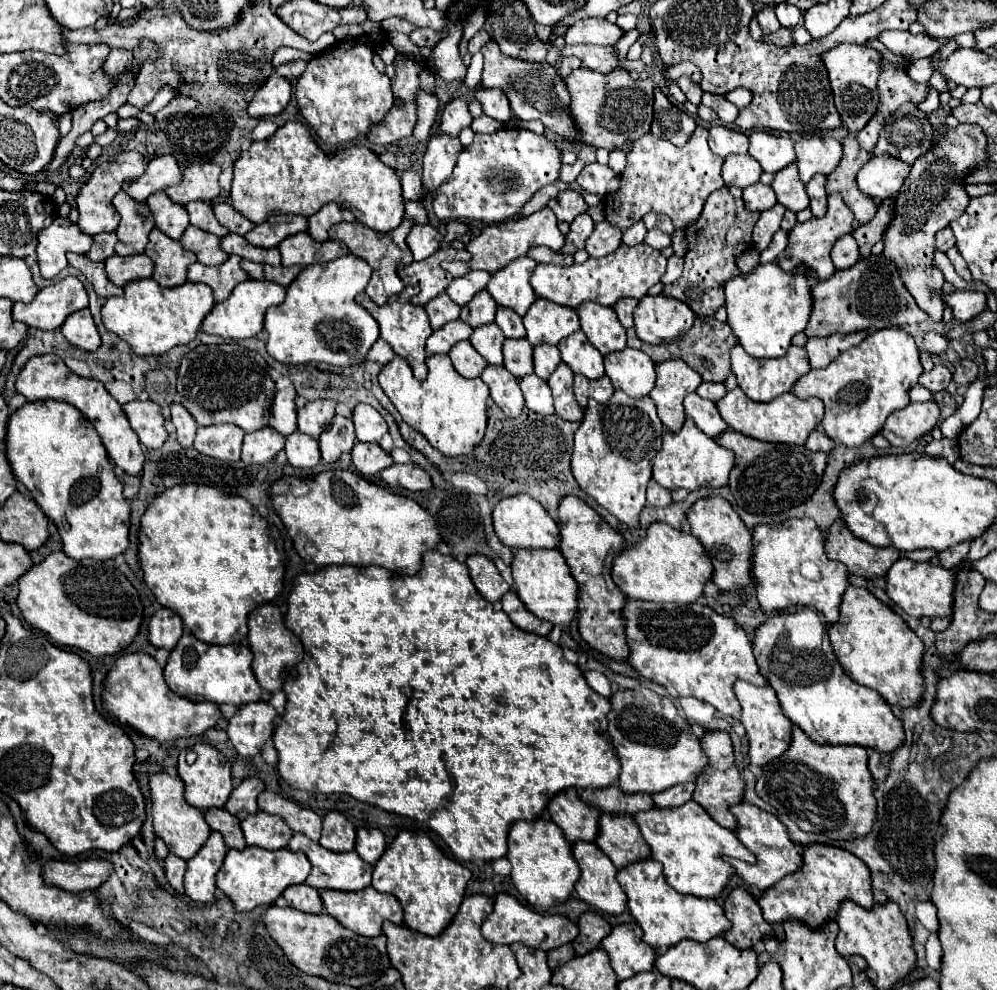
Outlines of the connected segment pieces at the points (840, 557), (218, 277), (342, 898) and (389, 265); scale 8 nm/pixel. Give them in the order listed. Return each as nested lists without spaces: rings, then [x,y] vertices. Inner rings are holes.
[[[838,517],[826,533],[826,553],[832,561],[844,563],[852,575],[866,579],[884,577],[892,563],[900,559],[898,549],[874,547],[858,537],[852,537],[842,517]]]
[[[230,255],[230,259],[218,267],[206,267],[202,263],[194,263],[188,269],[188,281],[200,281],[200,283],[210,285],[214,289],[216,303],[224,301],[232,293],[234,285],[246,279],[248,279],[248,273],[242,275],[240,257],[236,255]]]
[[[366,887],[362,891],[330,891],[320,889],[320,899],[330,917],[334,917],[342,927],[364,935],[364,937],[378,937],[382,933],[382,921],[392,921],[396,925],[402,923],[402,907],[398,899],[390,893],[380,893],[374,887]]]
[[[354,221],[354,223],[338,223],[338,225],[332,225],[332,229],[330,229],[330,239],[344,243],[350,249],[352,255],[364,259],[372,267],[374,273],[372,273],[372,279],[370,279],[370,283],[366,287],[366,293],[378,305],[384,305],[388,301],[388,297],[398,295],[404,289],[404,283],[398,277],[396,269],[398,269],[398,265],[412,263],[412,253],[410,253],[408,245],[406,245],[406,233],[410,229],[412,229],[410,221],[400,223],[394,229],[394,233],[384,233],[384,235],[368,229],[366,225],[360,225],[358,221]]]

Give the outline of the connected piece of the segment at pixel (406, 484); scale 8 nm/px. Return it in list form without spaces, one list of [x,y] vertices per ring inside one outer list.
[[[394,463],[382,471],[382,479],[390,487],[402,487],[408,491],[426,491],[428,487],[432,487],[430,475],[424,469],[416,467],[414,463],[406,463],[406,465]]]

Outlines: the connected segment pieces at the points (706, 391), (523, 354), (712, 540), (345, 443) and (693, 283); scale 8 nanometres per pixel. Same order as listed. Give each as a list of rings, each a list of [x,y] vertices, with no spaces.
[[[702,383],[698,389],[696,389],[696,393],[700,395],[700,397],[704,397],[704,399],[710,399],[710,401],[720,401],[724,395],[726,395],[726,387],[724,387],[724,383],[720,383],[720,385],[712,385],[712,383]]]
[[[526,339],[504,341],[504,367],[514,375],[514,377],[524,377],[534,371],[532,367],[532,345]]]
[[[708,497],[700,499],[688,509],[688,523],[690,533],[702,541],[704,549],[708,551],[712,563],[714,563],[714,575],[712,581],[720,587],[720,591],[732,591],[748,587],[752,577],[752,531],[744,525],[744,521],[738,517],[738,513],[732,509],[728,501],[722,497]]]
[[[336,415],[334,421],[332,421],[332,425],[330,425],[330,429],[326,429],[320,435],[318,441],[320,441],[322,459],[326,463],[338,461],[342,453],[350,451],[356,445],[356,435],[354,435],[352,419],[346,419],[346,417]]]
[[[728,187],[714,191],[706,201],[700,219],[686,229],[688,251],[684,255],[684,273],[676,283],[664,287],[664,295],[684,301],[700,317],[714,315],[716,309],[724,305],[720,285],[740,275],[736,267],[736,257],[746,249],[746,243],[744,243],[746,233],[748,233],[748,249],[752,247],[752,229],[758,217],[760,213],[748,211],[742,199],[734,199],[728,193]]]

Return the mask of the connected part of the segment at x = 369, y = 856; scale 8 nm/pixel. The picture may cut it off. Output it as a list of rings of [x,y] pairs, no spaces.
[[[360,827],[356,831],[356,853],[370,865],[374,865],[386,849],[386,841],[380,829]]]

